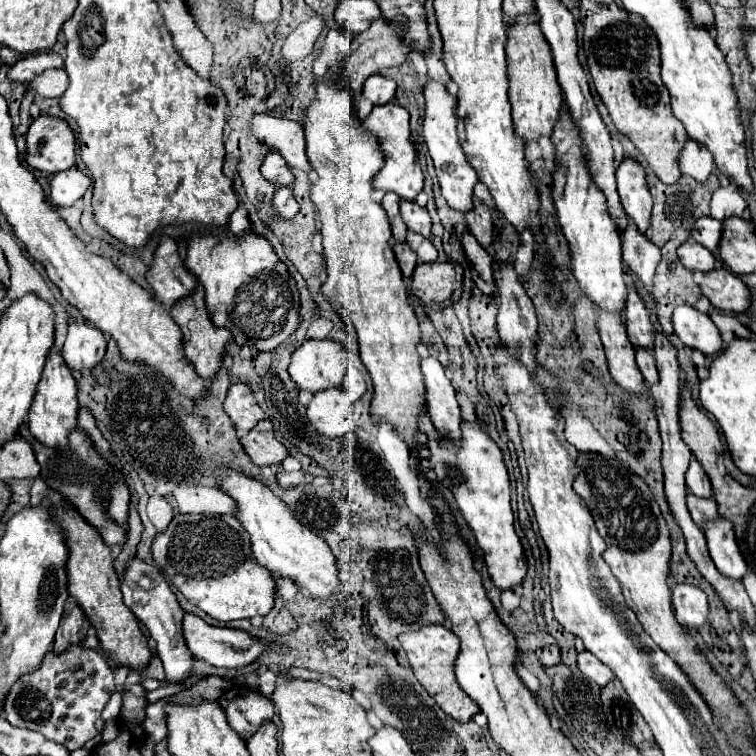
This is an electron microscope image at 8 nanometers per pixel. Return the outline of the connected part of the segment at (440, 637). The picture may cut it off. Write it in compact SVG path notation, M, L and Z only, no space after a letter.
M433 623L433 625L421 627L419 631L403 633L399 637L399 641L409 657L409 663L415 671L415 677L419 679L419 683L425 687L425 691L437 701L437 705L447 715L451 715L459 723L467 723L467 721L471 721L473 715L477 715L481 711L479 705L459 687L459 683L455 679L453 665L455 665L455 659L459 655L459 639L453 631L449 631L447 627L443 627L439 623Z

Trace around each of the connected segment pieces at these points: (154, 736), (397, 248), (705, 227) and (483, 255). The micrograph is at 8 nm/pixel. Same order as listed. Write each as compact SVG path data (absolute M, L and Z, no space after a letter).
M165 699L153 703L147 707L147 719L144 719L143 726L149 741L153 741L155 745L161 743L167 737L167 729L165 729L165 711L163 711Z
M395 241L393 243L393 253L395 253L395 257L397 257L397 261L399 261L399 267L401 267L401 271L403 271L403 277L411 277L411 273L413 273L413 269L415 269L415 265L417 265L417 253L415 251L411 251L411 247L407 245L407 243L399 243L399 241Z
M701 217L693 225L693 233L691 235L693 235L693 239L697 243L707 247L711 253L717 253L719 243L721 243L721 235L723 235L723 223L713 219L713 217Z
M469 233L463 235L461 243L463 243L463 251L465 251L469 263L473 263L473 281L475 281L477 289L481 289L483 295L493 295L495 293L493 257Z

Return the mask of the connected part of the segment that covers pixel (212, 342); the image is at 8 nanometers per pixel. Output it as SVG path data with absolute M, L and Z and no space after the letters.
M197 287L195 293L191 297L187 297L187 301L179 301L179 305L173 305L173 309L169 311L173 321L179 325L179 329L183 331L183 347L185 347L185 357L195 365L197 373L207 381L211 381L211 377L217 375L221 361L223 361L223 353L227 347L227 341L231 339L231 333L227 333L227 329L219 329L215 325L211 325L209 313L207 313L207 305L205 305L205 295L203 289Z

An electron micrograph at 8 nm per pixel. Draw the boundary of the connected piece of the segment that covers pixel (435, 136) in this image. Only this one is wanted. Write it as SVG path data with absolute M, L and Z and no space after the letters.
M429 81L429 85L425 87L425 115L423 115L423 139L427 143L429 155L435 163L435 171L437 171L437 179L441 185L441 193L447 201L447 205L463 215L467 215L469 211L473 211L473 187L479 181L475 169L469 165L463 147L459 143L457 137L457 123L459 117L455 113L457 107L457 99L449 95L449 91L439 85Z

